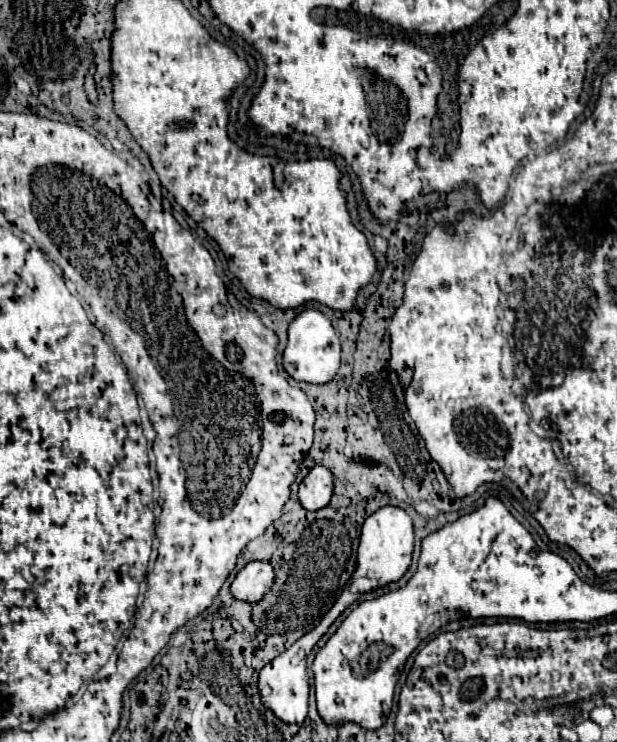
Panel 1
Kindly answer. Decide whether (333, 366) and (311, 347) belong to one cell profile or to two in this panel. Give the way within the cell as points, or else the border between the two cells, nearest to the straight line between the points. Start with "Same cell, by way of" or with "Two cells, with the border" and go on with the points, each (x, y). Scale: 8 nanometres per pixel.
Same cell, by way of (317, 364)

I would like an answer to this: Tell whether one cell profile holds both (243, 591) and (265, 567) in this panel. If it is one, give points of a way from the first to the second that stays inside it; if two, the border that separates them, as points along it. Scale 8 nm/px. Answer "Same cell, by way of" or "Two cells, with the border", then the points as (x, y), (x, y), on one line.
Same cell, by way of (263, 575)

